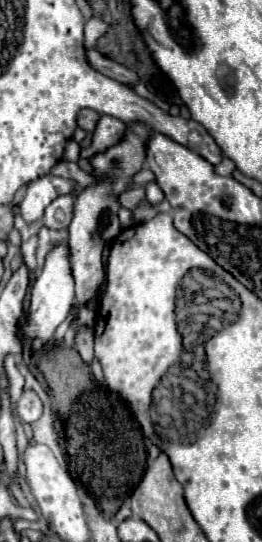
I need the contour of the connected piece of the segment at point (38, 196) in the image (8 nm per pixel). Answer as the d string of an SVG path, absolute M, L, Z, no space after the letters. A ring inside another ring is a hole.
M43 175L27 185L27 193L19 205L21 217L25 221L39 221L43 217L45 207L59 195L71 193L77 187L75 181L63 179L57 175Z

